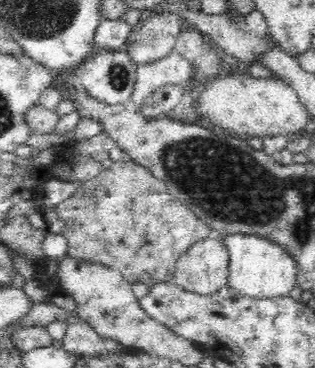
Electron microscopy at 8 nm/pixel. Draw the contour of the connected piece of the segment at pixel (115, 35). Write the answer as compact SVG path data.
M101 19L94 32L95 50L123 50L134 27L122 19Z

